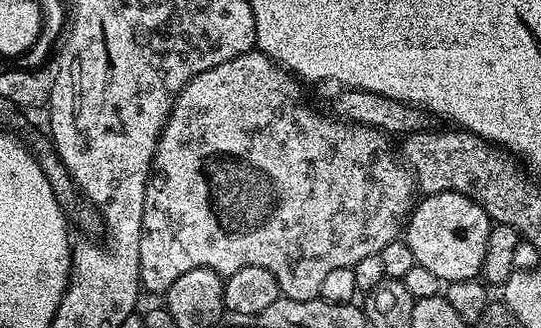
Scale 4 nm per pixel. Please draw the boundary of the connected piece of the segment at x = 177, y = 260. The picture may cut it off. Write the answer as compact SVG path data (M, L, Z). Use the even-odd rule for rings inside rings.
M251 51L240 55L236 59L232 59L228 63L220 63L216 67L212 67L208 71L200 71L200 75L196 75L191 79L191 81L182 88L178 93L177 99L174 100L174 106L170 112L170 117L166 121L166 125L162 128L162 133L158 136L158 146L154 152L154 162L150 165L150 178L146 184L146 194L144 195L144 217L142 219L142 238L140 239L140 275L142 276L141 288L146 289L150 293L158 293L158 295L164 295L168 291L168 287L172 287L172 283L176 283L176 279L180 279L180 275L184 275L184 271L192 271L193 269L211 269L217 273L221 273L223 278L231 277L236 271L240 271L240 267L244 265L251 265L253 261L258 261L258 263L264 263L264 267L267 271L272 271L272 275L276 275L276 283L278 284L278 292L283 297L288 299L296 299L297 301L313 301L318 297L318 292L320 291L320 283L324 283L324 278L329 275L332 271L337 271L340 267L348 267L353 269L356 263L360 263L360 259L364 259L368 255L378 255L378 253L384 247L388 247L388 243L399 240L400 234L403 232L404 226L411 213L414 212L414 207L416 204L416 186L414 184L414 175L410 172L409 168L404 164L401 156L390 146L391 138L387 134L381 133L378 129L373 129L368 125L353 125L350 121L339 121L337 117L333 115L327 115L325 117L322 113L317 113L314 109L309 109L308 106L302 102L302 89L303 86L300 84L299 78L295 77L293 73L288 69L283 69L281 65L277 65L273 59L268 56L267 53L261 51ZM288 195L288 205L292 209L294 205L294 237L290 237L290 245L286 247L286 253L284 257L272 257L272 259L246 259L240 255L240 247L238 247L238 241L236 239L230 239L228 235L228 227L232 225L230 223L230 205L234 205L234 213L236 213L236 207L240 207L242 203L248 205L250 201L254 199L264 199L264 197L278 197L284 199Z

